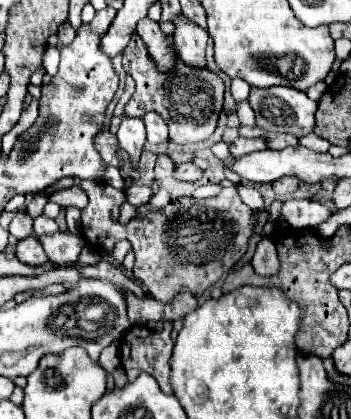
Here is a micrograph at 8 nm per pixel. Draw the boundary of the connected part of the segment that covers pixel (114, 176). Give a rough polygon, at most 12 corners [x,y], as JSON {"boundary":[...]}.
{"boundary":[[106,165],[107,184],[125,190],[125,182],[117,167]]}

